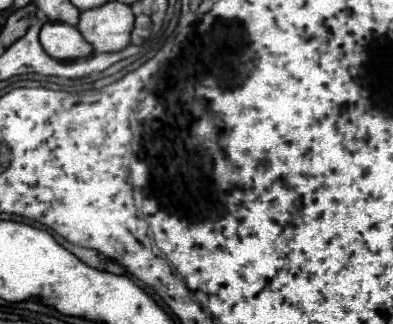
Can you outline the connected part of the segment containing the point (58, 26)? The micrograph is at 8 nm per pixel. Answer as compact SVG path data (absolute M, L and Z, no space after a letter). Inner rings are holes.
M46 22L40 30L40 44L56 60L80 60L92 54L92 46L82 38L78 28L70 24L62 24L62 22Z

